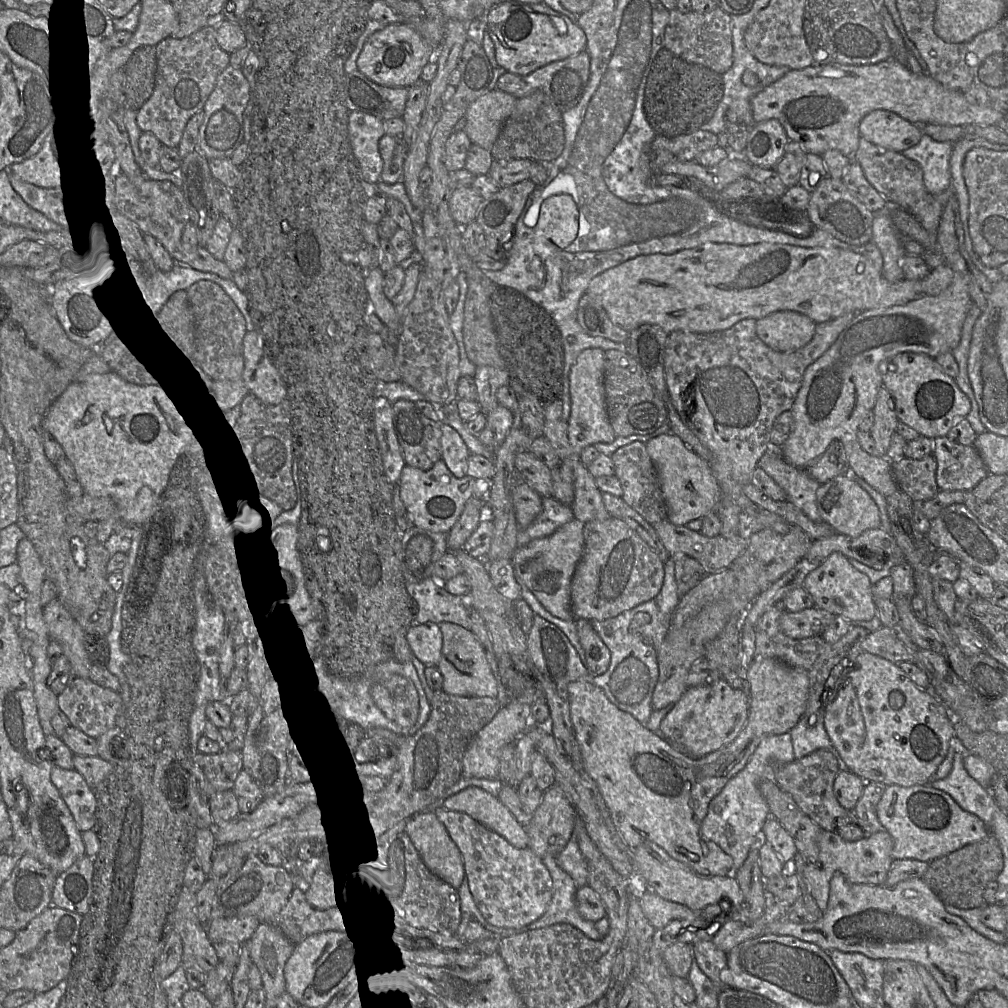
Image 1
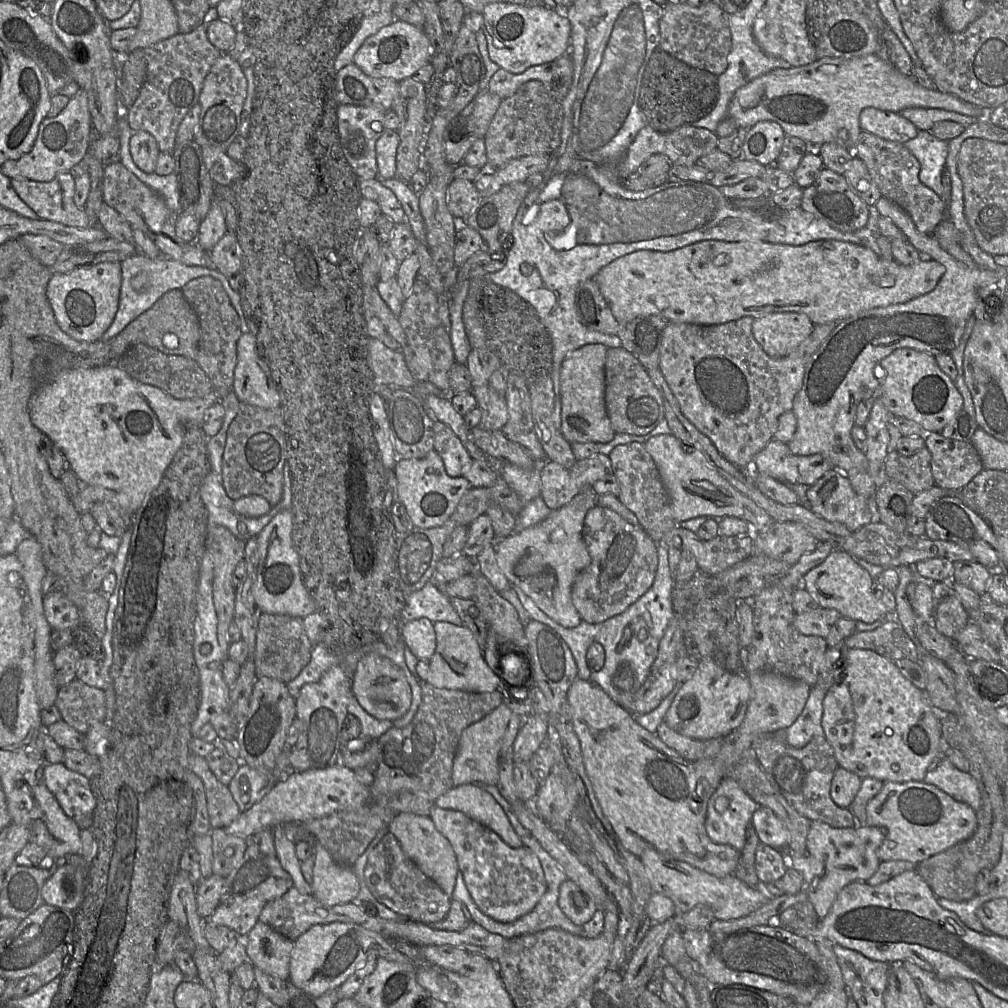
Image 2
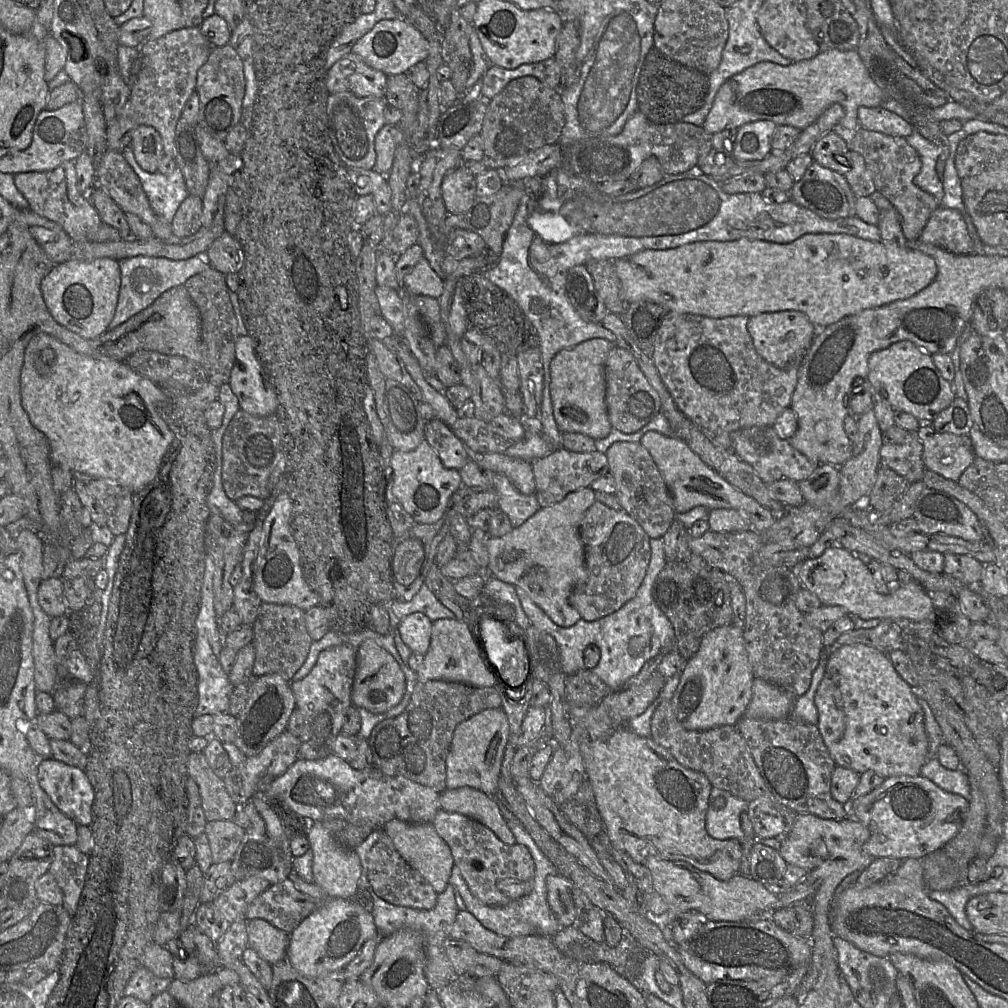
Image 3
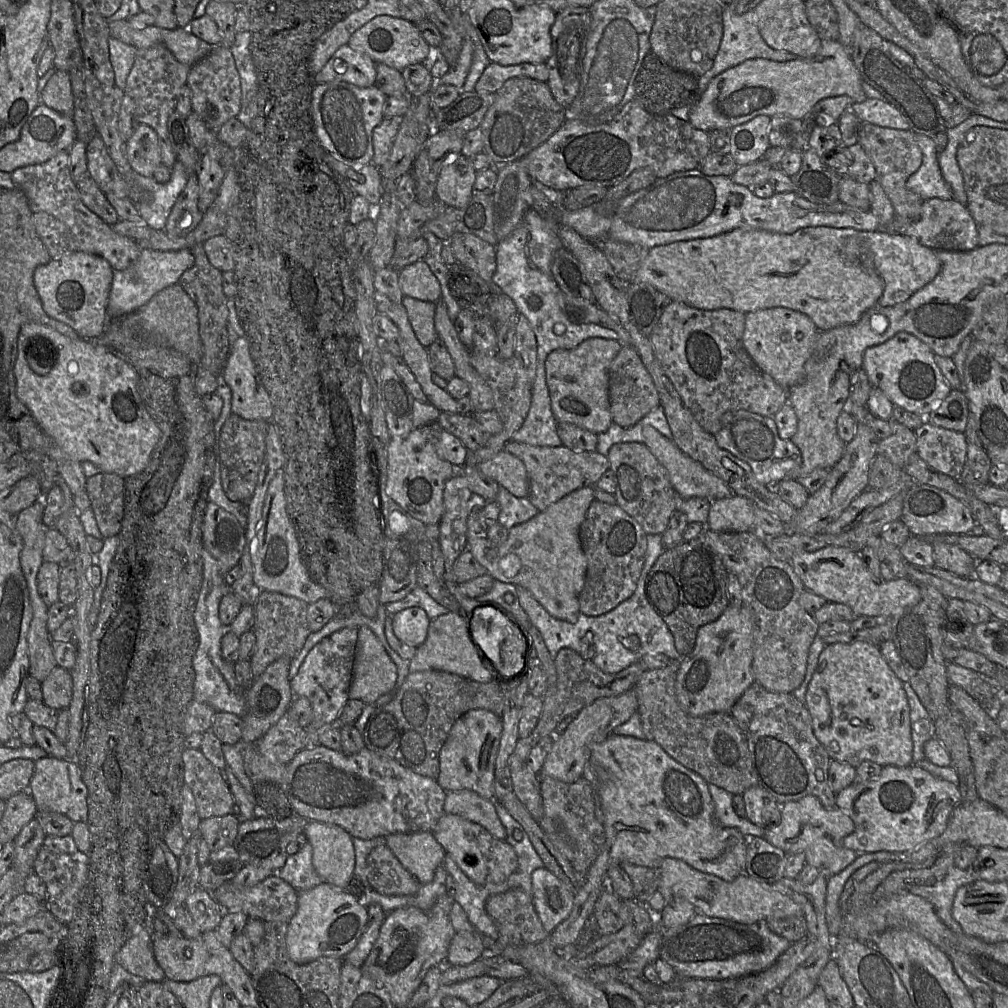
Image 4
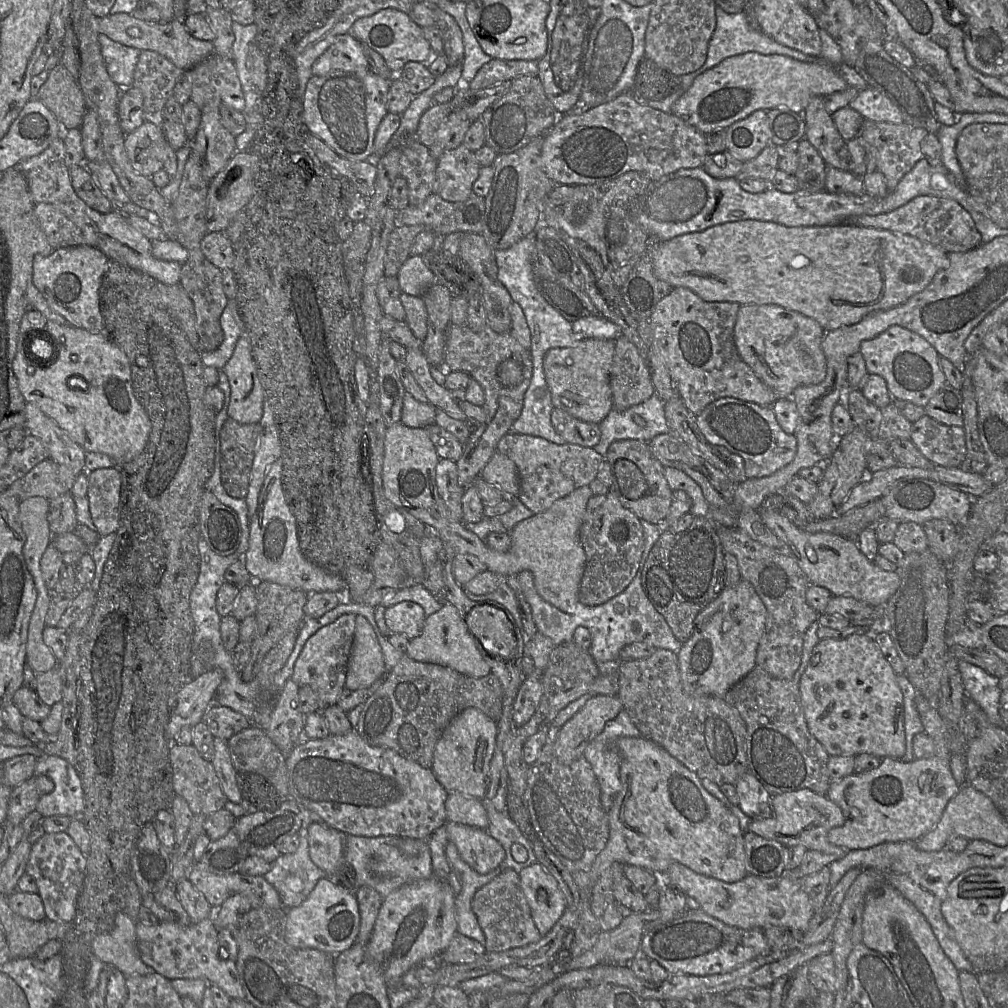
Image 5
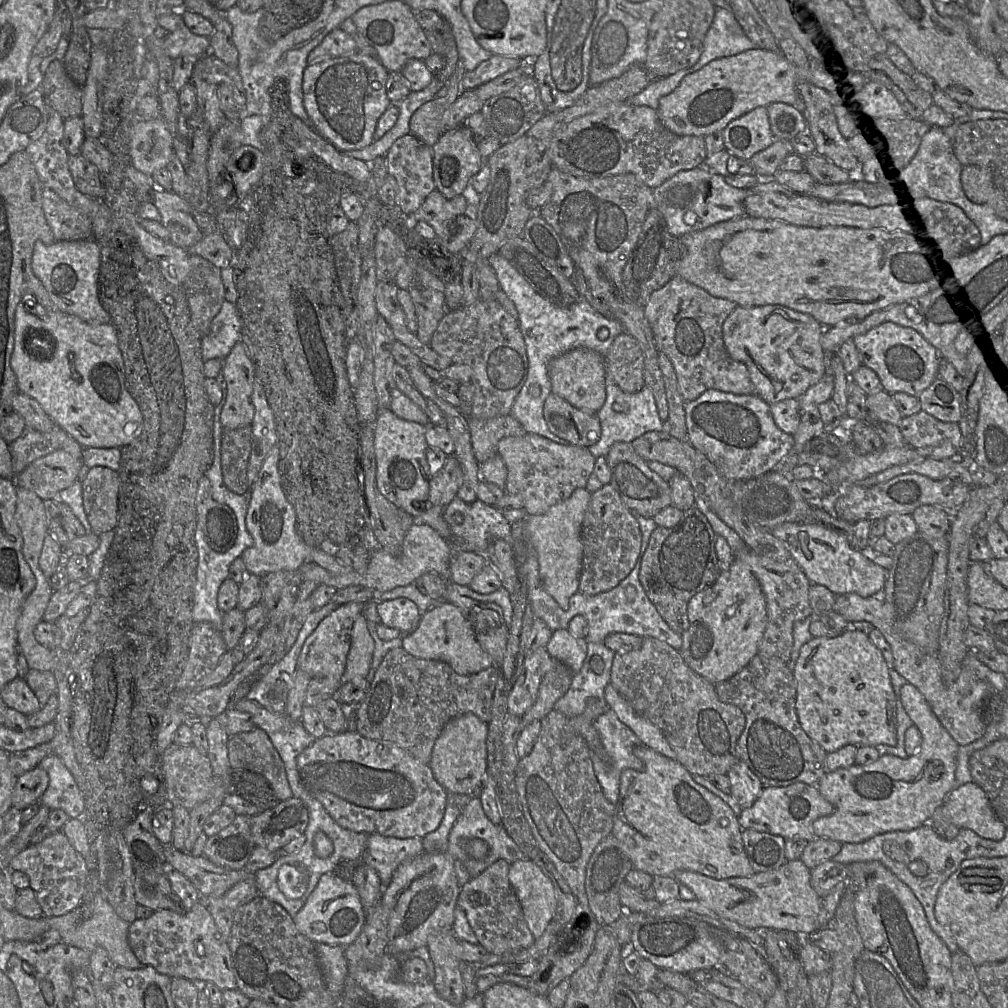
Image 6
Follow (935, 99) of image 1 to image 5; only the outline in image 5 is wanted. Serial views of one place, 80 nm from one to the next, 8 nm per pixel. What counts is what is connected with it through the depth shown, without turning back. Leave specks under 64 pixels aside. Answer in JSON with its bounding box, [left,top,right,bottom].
[671,28,849,134]

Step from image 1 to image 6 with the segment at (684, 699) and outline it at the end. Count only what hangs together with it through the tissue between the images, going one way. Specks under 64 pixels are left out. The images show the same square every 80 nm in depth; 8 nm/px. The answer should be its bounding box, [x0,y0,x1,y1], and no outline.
[680,558,767,684]

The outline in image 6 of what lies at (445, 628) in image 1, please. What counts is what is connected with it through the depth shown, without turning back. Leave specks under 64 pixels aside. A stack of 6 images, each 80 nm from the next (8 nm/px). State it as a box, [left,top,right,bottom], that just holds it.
[401,602,492,675]

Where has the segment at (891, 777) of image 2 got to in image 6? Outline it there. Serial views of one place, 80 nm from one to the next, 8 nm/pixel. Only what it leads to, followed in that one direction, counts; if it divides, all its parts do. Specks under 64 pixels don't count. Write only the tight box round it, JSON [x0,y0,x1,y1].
[793,627,897,753]

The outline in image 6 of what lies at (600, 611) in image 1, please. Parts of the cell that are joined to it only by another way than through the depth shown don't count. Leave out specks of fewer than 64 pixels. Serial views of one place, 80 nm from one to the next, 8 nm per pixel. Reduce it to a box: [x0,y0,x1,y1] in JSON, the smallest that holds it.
[579,483,641,596]

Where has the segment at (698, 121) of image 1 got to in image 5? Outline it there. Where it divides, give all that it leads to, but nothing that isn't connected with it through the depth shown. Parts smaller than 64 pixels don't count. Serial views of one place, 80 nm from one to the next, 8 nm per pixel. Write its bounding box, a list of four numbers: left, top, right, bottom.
[630,57,681,105]

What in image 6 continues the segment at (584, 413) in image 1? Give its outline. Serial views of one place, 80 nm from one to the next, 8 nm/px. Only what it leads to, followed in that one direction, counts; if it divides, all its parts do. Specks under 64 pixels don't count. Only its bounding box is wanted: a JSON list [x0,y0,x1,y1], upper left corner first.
[548,348,606,413]

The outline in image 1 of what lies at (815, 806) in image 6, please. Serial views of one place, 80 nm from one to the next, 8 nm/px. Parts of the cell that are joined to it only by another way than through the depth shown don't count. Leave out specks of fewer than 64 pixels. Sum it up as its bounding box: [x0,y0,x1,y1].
[801,829,894,913]

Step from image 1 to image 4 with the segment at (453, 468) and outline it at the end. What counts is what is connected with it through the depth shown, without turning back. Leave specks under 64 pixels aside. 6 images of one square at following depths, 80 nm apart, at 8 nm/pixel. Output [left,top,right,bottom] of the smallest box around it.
[418,423,468,465]

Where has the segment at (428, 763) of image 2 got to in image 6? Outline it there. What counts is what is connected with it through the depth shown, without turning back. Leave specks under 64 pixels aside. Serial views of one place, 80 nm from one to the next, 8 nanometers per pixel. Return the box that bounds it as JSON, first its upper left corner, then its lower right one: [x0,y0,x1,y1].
[353,647,498,765]

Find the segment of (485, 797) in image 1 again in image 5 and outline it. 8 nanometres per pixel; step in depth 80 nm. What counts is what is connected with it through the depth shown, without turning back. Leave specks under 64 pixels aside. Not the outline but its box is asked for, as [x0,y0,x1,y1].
[445,793,489,830]

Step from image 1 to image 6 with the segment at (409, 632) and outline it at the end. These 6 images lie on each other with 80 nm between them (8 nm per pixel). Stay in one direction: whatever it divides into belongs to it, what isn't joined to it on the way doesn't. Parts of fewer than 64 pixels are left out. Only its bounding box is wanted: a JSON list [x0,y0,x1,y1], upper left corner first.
[376,598,422,632]

